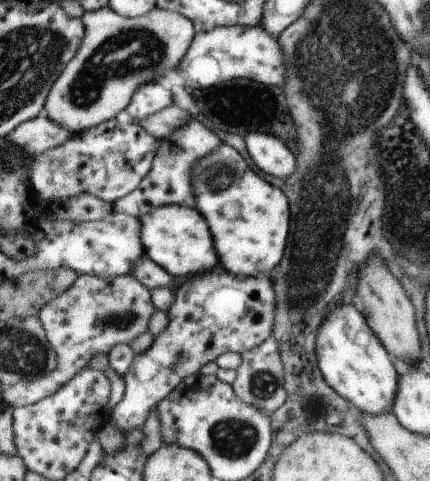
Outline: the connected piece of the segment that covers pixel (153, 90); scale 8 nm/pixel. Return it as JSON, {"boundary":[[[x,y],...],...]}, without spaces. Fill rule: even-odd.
{"boundary":[[[149,81],[134,93],[134,100],[132,100],[132,104],[128,105],[126,111],[134,122],[139,124],[142,119],[148,120],[151,114],[164,110],[172,104],[171,88],[163,88],[156,81]]]}

